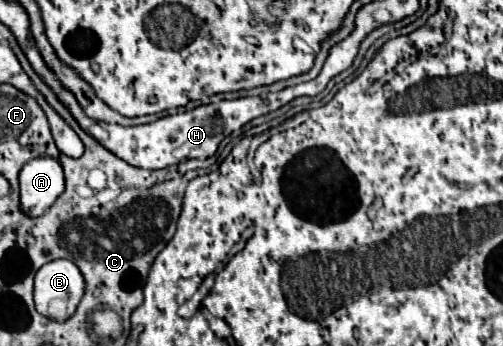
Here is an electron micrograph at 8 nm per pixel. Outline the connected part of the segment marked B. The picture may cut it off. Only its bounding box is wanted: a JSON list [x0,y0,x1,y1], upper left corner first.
[34,258,86,320]

